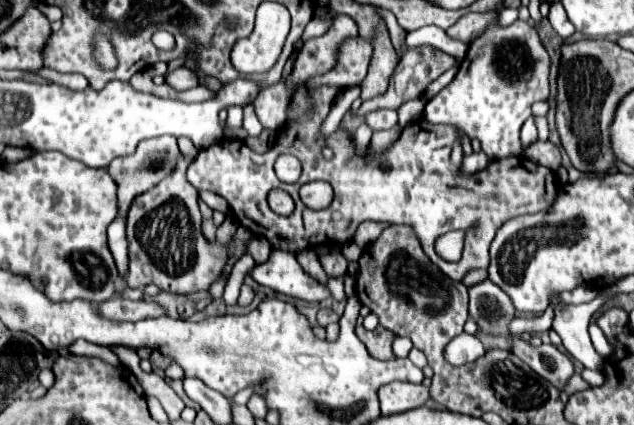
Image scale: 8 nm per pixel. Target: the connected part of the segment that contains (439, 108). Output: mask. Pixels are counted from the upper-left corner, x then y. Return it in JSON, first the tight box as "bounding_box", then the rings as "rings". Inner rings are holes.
{"bounding_box":[423,20,549,160],"rings":[[[495,20],[469,44],[457,76],[425,104],[423,118],[429,124],[461,126],[469,138],[481,142],[491,160],[519,156],[523,152],[519,130],[531,116],[531,106],[549,98],[549,68],[549,52],[529,22],[515,20],[509,26],[501,26]]]}

